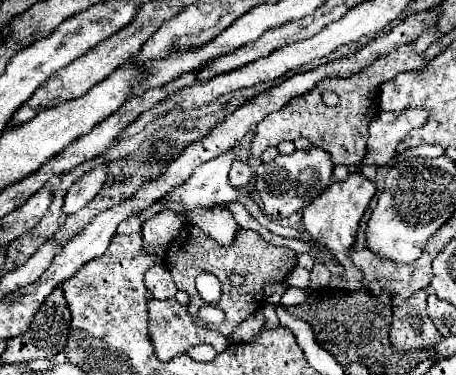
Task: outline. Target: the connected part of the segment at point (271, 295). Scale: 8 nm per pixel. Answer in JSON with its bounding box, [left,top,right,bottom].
[265,282,287,304]

